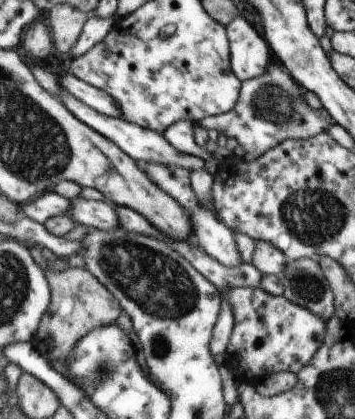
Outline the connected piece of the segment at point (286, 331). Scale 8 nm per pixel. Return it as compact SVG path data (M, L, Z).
M223 288L223 294L232 305L234 311L234 330L230 336L225 359L227 367L235 371L236 377L241 375L245 379L265 377L278 372L292 372L297 374L312 358L324 339L327 323L310 313L303 307L291 304L283 295L273 296L262 288Z

